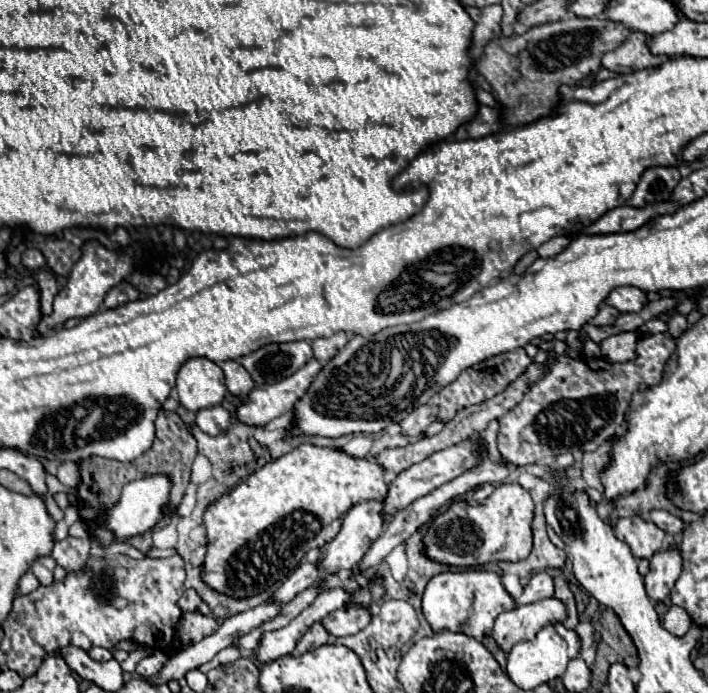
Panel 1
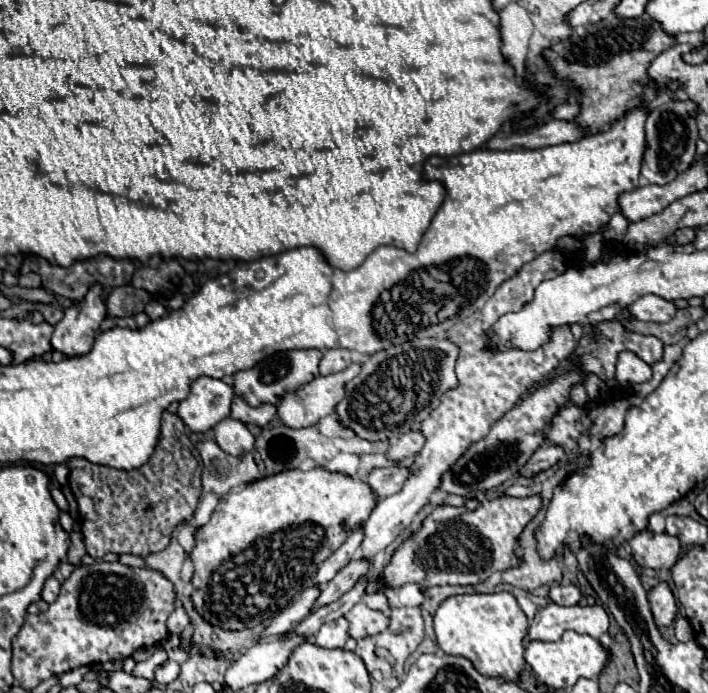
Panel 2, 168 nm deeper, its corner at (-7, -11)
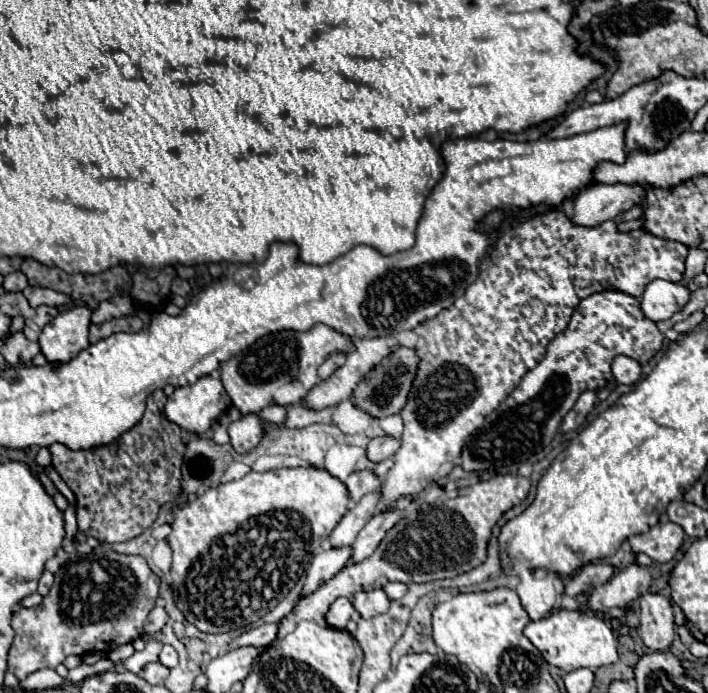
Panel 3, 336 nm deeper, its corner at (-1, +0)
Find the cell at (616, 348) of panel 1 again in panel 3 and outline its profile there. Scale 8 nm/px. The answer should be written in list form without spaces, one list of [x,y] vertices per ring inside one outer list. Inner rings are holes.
[[[616,357],[612,363],[612,373],[618,385],[634,385],[642,377],[642,367],[638,361],[632,361],[630,357]]]

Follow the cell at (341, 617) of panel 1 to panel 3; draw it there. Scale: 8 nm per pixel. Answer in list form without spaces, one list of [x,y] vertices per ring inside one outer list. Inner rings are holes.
[[[372,589],[372,591],[360,591],[352,597],[352,603],[356,611],[368,619],[380,613],[386,613],[390,609],[390,599],[382,589]]]

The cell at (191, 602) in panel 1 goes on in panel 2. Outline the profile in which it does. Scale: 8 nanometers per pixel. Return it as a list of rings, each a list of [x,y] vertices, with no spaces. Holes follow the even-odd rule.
[[[176,606],[176,610],[170,614],[170,620],[168,620],[168,628],[172,634],[180,634],[186,626],[190,624],[190,616],[186,614],[184,606]]]

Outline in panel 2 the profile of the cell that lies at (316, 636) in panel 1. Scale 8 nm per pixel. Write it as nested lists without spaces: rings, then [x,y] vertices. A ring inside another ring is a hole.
[[[338,618],[324,624],[314,636],[314,644],[320,648],[344,648],[346,640],[348,640],[346,618]]]

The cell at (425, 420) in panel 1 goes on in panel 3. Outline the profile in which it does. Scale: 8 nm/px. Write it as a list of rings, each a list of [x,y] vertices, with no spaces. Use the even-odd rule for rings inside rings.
[[[384,435],[384,437],[376,437],[376,439],[372,439],[372,441],[368,443],[366,455],[368,455],[370,461],[380,463],[380,461],[384,461],[384,459],[390,459],[390,457],[398,451],[398,447],[400,447],[400,441]]]

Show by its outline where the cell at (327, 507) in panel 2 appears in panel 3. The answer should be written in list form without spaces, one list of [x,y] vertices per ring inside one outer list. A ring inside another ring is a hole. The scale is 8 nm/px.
[[[296,467],[296,469],[276,469],[276,471],[250,471],[248,475],[236,479],[236,481],[228,481],[228,483],[220,483],[218,487],[209,488],[202,495],[191,495],[190,499],[182,505],[176,505],[172,509],[172,531],[166,537],[166,543],[172,549],[172,587],[174,587],[174,599],[176,599],[176,607],[186,615],[186,619],[192,621],[192,613],[194,613],[194,621],[200,623],[200,619],[208,619],[214,625],[214,631],[218,633],[228,633],[228,631],[238,631],[238,629],[246,629],[246,625],[256,623],[258,619],[262,619],[268,611],[272,611],[286,595],[288,591],[296,585],[296,581],[302,577],[302,573],[306,571],[306,565],[312,559],[312,551],[334,531],[336,523],[344,517],[344,513],[348,511],[348,489],[344,489],[344,483],[338,481],[336,477],[332,477],[326,469],[316,469],[316,467]]]

